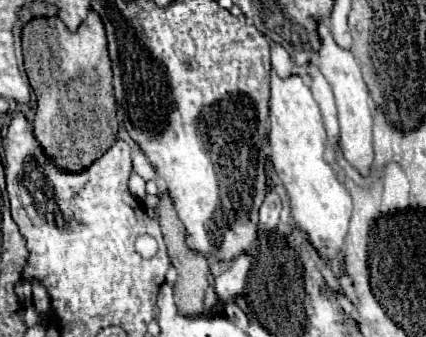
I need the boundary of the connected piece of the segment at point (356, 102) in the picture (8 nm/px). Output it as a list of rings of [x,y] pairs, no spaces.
[[[318,20],[316,32],[318,32],[318,38],[320,38],[320,50],[316,54],[318,56],[316,64],[318,64],[320,72],[324,74],[324,78],[328,80],[328,84],[332,86],[332,92],[334,92],[334,98],[336,98],[338,120],[340,120],[340,144],[342,144],[344,156],[354,168],[360,170],[360,174],[368,174],[370,164],[374,160],[374,150],[372,150],[372,106],[370,106],[370,98],[368,98],[368,88],[366,88],[362,72],[360,72],[360,64],[358,64],[356,56],[352,54],[352,50],[340,48],[334,42],[332,32],[330,32],[330,28],[324,20]]]

